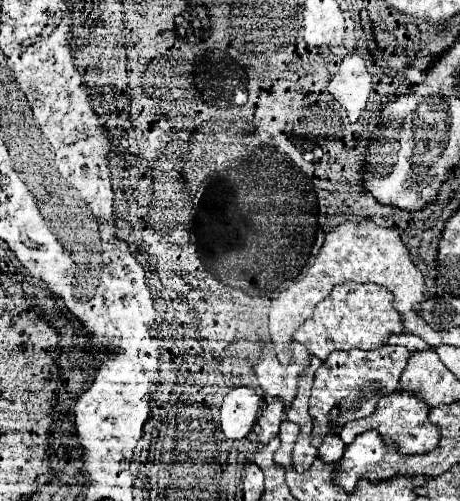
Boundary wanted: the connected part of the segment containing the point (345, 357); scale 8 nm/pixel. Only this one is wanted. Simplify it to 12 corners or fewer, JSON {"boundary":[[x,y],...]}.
{"boundary":[[405,347],[333,351],[309,399],[313,447],[399,389]]}

